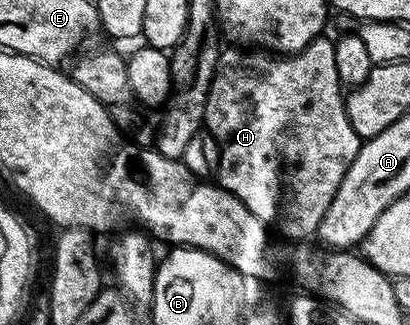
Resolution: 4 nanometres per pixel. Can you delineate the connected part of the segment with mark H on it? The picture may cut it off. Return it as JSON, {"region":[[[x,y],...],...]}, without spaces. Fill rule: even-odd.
{"region":[[[320,37],[313,40],[308,47],[296,51],[293,55],[281,55],[278,53],[268,53],[262,49],[244,49],[239,45],[227,45],[220,50],[219,64],[215,70],[215,76],[211,82],[211,88],[207,94],[207,103],[203,107],[201,116],[202,122],[207,122],[206,134],[219,142],[219,179],[218,186],[229,192],[253,217],[257,217],[260,222],[268,228],[280,231],[283,235],[288,235],[295,241],[303,241],[306,235],[314,236],[319,230],[321,217],[325,217],[325,209],[333,201],[349,165],[353,165],[353,157],[357,157],[361,146],[359,134],[353,129],[353,125],[347,116],[347,107],[345,104],[345,95],[341,90],[341,84],[337,77],[337,61],[333,57],[334,42],[327,37]]]}

